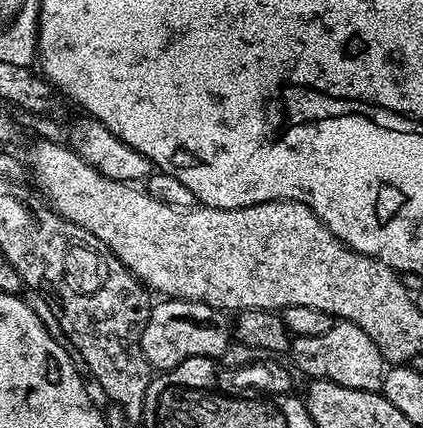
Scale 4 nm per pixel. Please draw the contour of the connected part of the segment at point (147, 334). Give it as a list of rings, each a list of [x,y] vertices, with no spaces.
[[[167,298],[158,302],[151,306],[142,334],[144,357],[155,372],[171,371],[176,365],[180,365],[180,361],[188,361],[188,357],[217,360],[229,349],[232,342],[232,323],[223,312],[187,299]]]

